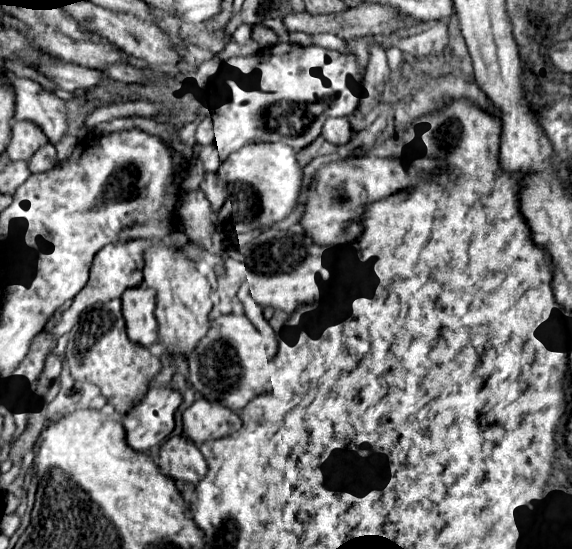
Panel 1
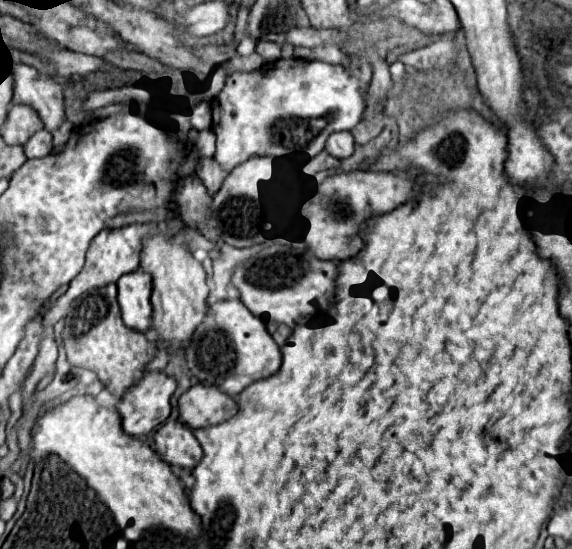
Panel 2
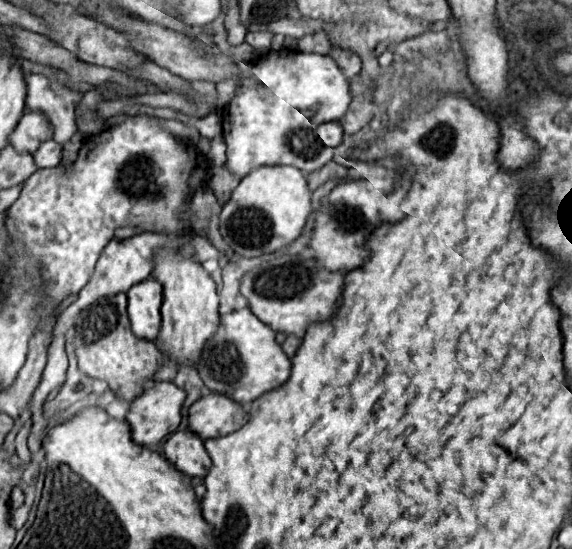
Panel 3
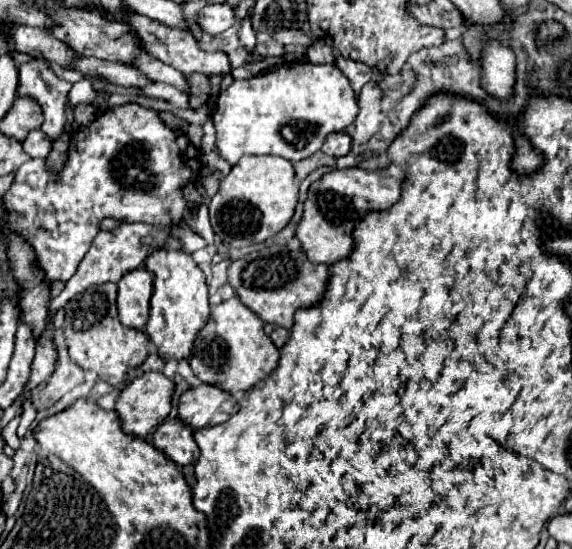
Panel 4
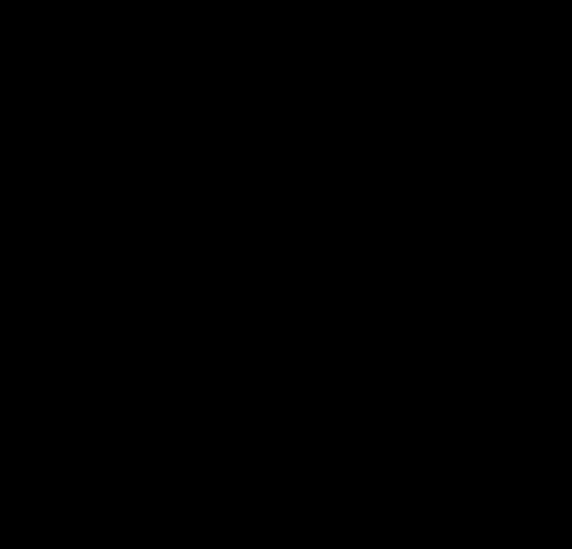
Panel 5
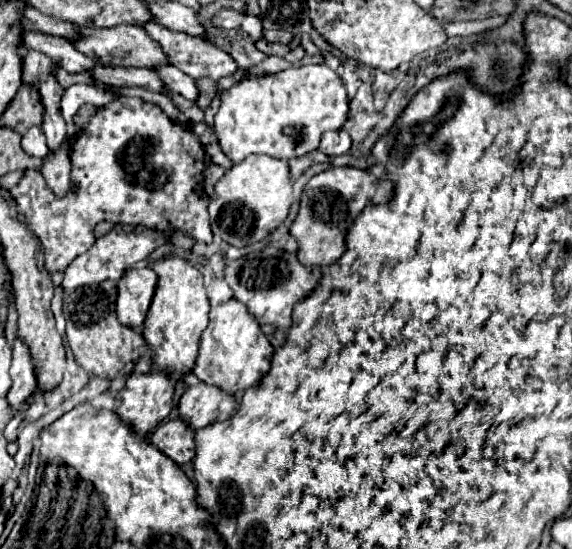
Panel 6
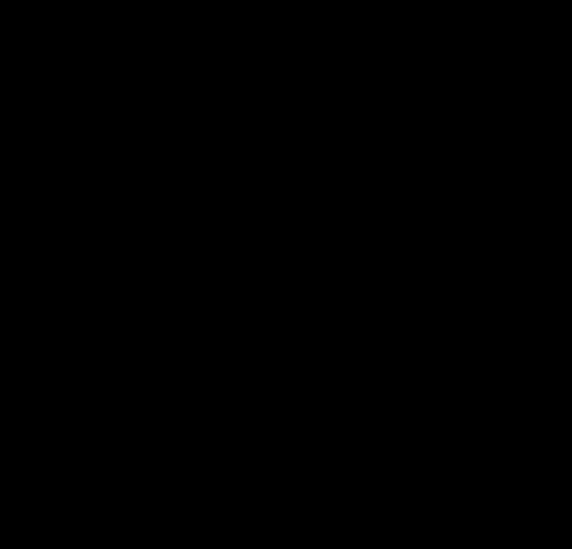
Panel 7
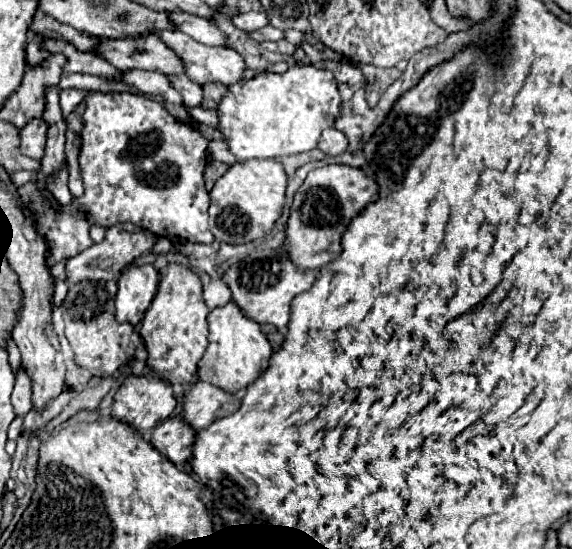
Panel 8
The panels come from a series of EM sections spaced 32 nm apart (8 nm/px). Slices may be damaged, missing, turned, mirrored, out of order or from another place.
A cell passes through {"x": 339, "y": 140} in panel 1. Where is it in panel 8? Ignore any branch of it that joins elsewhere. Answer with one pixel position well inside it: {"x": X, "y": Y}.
{"x": 333, "y": 143}

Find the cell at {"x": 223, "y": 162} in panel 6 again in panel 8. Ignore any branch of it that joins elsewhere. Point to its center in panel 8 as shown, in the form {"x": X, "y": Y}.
{"x": 218, "y": 149}

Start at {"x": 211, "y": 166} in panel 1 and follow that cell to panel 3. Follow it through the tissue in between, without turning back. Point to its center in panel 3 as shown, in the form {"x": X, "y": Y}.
{"x": 217, "y": 156}

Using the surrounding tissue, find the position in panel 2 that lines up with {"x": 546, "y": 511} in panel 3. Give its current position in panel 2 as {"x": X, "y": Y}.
{"x": 536, "y": 501}

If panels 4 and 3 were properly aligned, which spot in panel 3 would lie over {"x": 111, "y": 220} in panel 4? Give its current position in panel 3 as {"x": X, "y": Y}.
{"x": 121, "y": 230}

